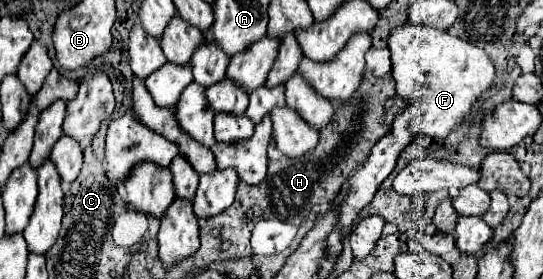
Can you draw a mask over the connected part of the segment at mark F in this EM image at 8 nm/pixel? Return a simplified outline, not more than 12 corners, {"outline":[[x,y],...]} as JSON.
{"outline":[[393,28],[391,74],[419,128],[445,138],[495,78],[481,48]]}

